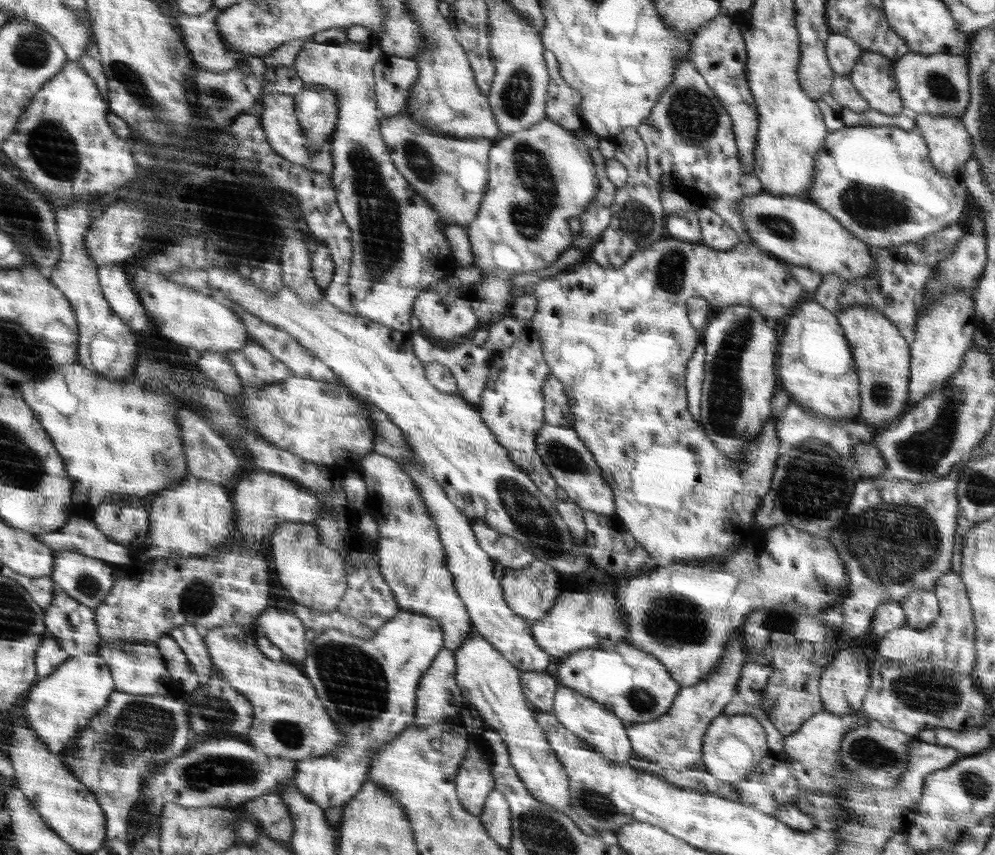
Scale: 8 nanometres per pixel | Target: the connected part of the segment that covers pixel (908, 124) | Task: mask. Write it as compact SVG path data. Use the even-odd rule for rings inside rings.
M830 94L818 98L816 103L824 115L825 125L830 133L857 126L897 126L904 130L915 128L915 117L907 110L900 114L884 114L870 108L864 112L853 111L836 102Z

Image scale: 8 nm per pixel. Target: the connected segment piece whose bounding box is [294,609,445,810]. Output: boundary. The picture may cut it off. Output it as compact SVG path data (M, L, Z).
M399 609L384 627L374 630L370 640L358 639L342 631L331 629L308 643L309 654L301 669L316 687L317 697L325 705L330 718L337 728L347 733L347 741L337 752L323 757L294 760L296 766L295 785L303 795L324 809L342 810L368 780L368 774L377 747L396 738L402 730L410 726L416 708L416 689L440 650L445 648L445 632L442 627L423 614Z

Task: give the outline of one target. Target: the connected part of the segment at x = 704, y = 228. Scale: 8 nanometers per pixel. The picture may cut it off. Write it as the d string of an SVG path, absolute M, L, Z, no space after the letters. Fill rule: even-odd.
M700 205L696 215L701 226L700 242L704 245L714 250L730 250L741 244L742 239L737 231L717 211Z

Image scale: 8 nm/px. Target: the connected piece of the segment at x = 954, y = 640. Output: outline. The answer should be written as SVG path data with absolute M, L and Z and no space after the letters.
M950 571L938 580L934 591L940 600L937 621L923 632L911 631L907 625L890 630L878 638L875 652L890 660L923 660L952 672L974 673L977 664L976 620L973 618L972 603L964 580L958 572Z

